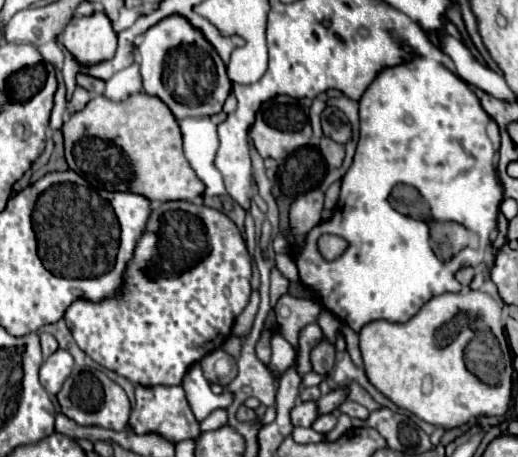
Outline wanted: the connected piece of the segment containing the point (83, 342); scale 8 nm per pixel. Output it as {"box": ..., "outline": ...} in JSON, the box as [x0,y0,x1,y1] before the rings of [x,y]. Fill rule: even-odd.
{"box":[65,200,251,386],"outline":[[[187,200],[163,202],[153,206],[147,228],[139,238],[139,244],[135,244],[135,256],[123,272],[119,292],[101,302],[83,298],[75,300],[65,312],[65,322],[79,348],[107,370],[113,370],[141,386],[175,386],[181,384],[185,372],[195,362],[223,346],[231,336],[235,318],[249,302],[249,282],[251,256],[233,220],[203,204]]]}

